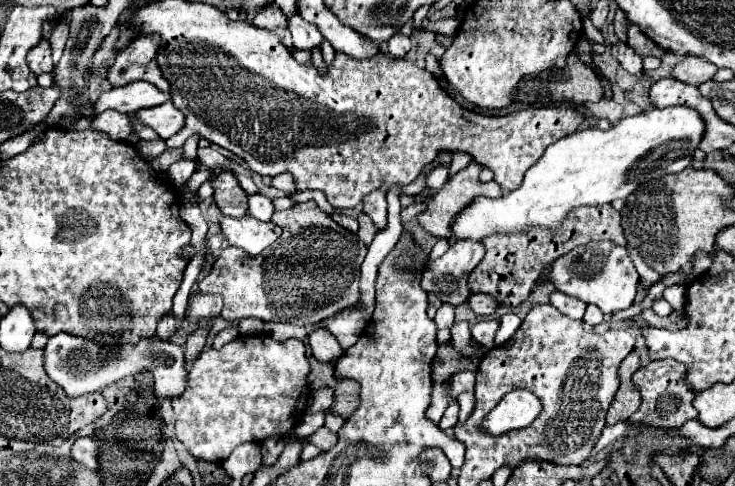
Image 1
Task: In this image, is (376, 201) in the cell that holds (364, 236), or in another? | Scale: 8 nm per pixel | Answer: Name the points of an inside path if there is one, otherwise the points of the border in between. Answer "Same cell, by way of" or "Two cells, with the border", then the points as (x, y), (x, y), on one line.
Two cells, with the border (364, 212), (366, 212), (372, 218), (374, 225), (376, 225), (376, 227), (379, 230)

